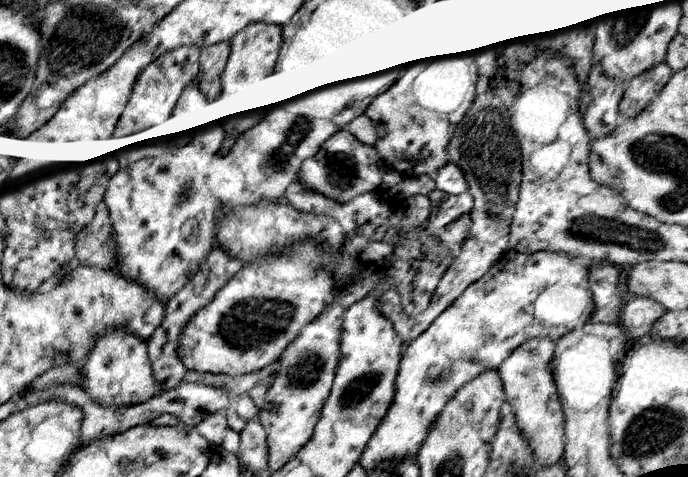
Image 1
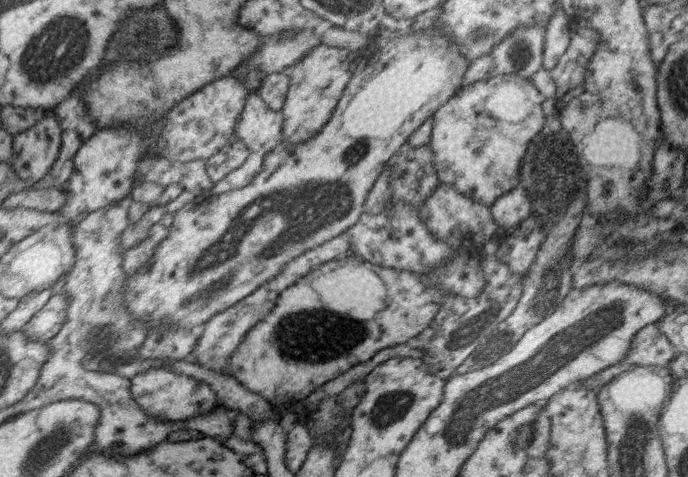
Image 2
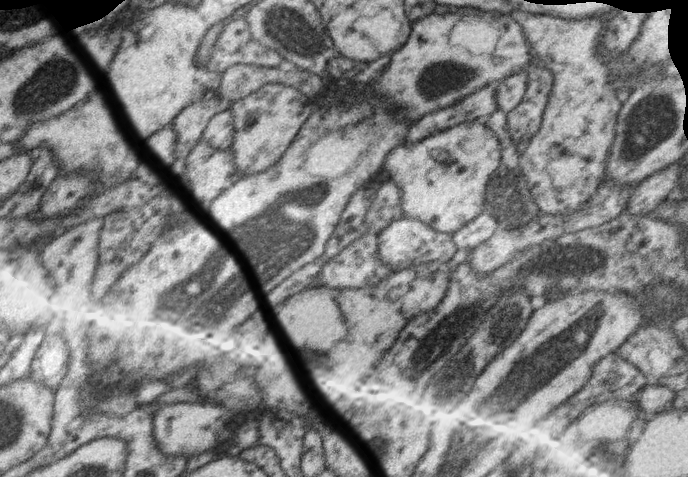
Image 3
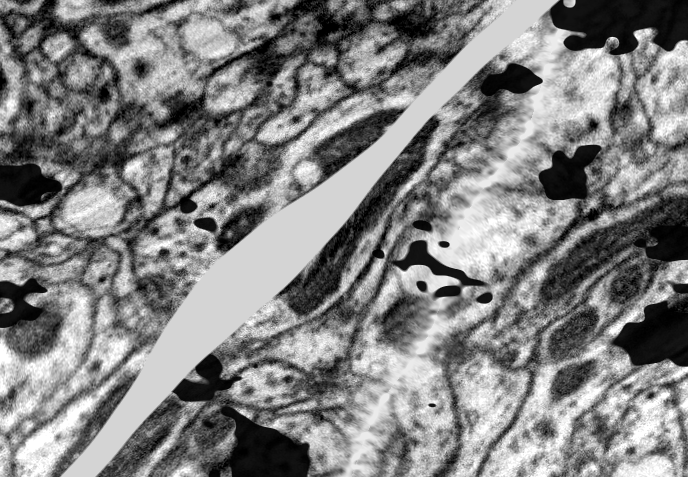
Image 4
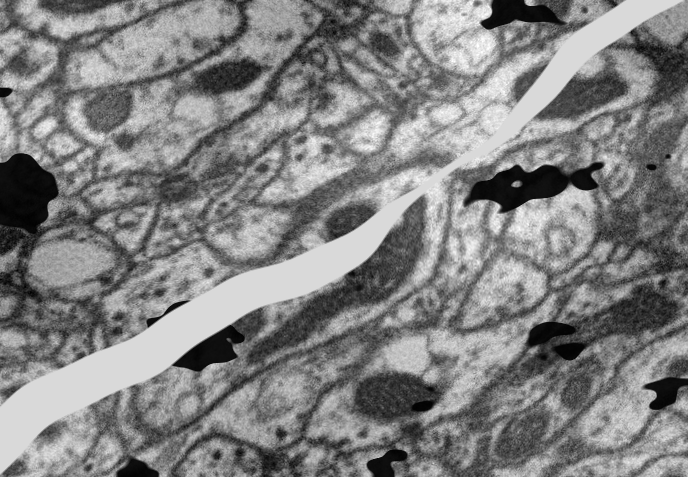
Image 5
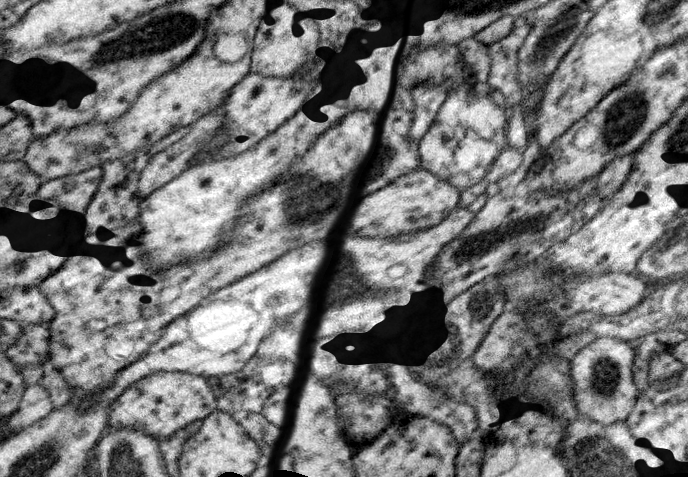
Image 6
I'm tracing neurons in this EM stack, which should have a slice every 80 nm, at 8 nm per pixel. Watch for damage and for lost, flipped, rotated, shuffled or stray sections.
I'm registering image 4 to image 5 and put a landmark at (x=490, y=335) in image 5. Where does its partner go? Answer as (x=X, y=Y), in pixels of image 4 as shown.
(x=510, y=216)

